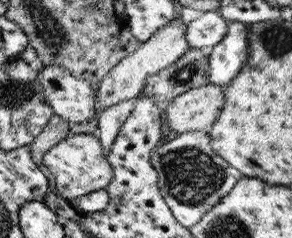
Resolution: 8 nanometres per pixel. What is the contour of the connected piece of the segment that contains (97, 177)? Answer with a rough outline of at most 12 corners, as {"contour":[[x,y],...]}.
{"contour":[[93,133],[43,156],[58,195],[74,202],[114,176]]}

